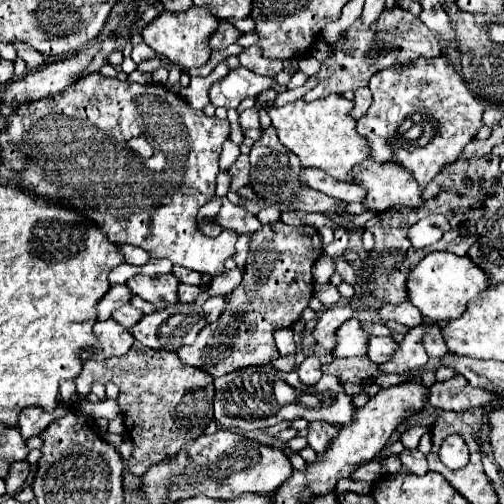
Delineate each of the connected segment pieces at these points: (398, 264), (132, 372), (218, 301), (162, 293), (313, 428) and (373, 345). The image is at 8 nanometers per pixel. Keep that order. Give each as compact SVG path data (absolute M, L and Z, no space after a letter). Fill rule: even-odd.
M393 209L389 213L381 213L375 215L373 219L367 221L365 229L373 233L375 237L375 245L369 251L367 259L365 259L365 275L369 279L369 289L375 295L377 301L381 303L389 303L389 305L397 305L405 301L405 279L411 271L411 267L415 267L423 257L425 251L413 251L411 243L407 239L407 229L421 217L421 209L417 213L417 209Z
M131 349L129 353L125 353L121 357L111 357L105 361L89 359L83 365L83 371L75 381L77 395L81 399L85 399L93 381L101 381L101 383L113 381L119 387L119 407L123 413L125 429L133 443L131 457L127 459L127 469L137 477L141 477L151 465L161 463L169 455L175 455L187 441L193 441L199 435L203 435L205 427L213 421L213 377L205 375L203 371L197 371L195 367L181 365L177 355L171 351L149 351L149 349L135 351L135 349Z
M217 295L217 297L209 297L203 303L203 315L207 319L207 323L213 323L219 315L221 315L221 307L225 307L225 297Z
M171 273L161 277L135 275L127 281L127 287L133 291L133 295L139 295L141 299L153 303L159 309L177 301L177 285L179 281Z
M311 421L309 423L309 435L307 435L307 443L313 447L315 453L323 451L329 443L329 439L333 439L333 435L337 435L339 427L327 423L327 421Z
M371 337L367 341L367 357L373 363L385 363L385 359L389 359L391 351L395 351L397 343L393 343L391 337Z

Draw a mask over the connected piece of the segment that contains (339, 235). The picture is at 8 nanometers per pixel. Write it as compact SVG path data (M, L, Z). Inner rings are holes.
M335 229L335 239L333 239L333 247L323 247L323 255L327 257L341 257L347 249L347 241L349 241L349 233L343 229Z

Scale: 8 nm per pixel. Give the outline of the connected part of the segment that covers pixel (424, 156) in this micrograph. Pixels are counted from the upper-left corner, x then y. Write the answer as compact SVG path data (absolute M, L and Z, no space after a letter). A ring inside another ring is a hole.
M443 55L437 59L415 59L407 69L385 69L369 81L369 89L373 93L373 103L369 111L357 119L357 133L365 137L371 149L369 159L375 163L395 163L405 167L421 189L427 187L443 165L453 163L463 147L477 135L477 129L483 127L483 103L473 97L455 67L449 65ZM415 113L427 115L437 123L435 135L431 135L427 145L417 145L401 133L401 123Z

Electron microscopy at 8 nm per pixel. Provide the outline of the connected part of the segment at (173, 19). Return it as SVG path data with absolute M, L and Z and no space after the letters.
M193 5L189 11L181 11L173 15L169 15L169 11L163 11L153 23L149 23L143 29L143 39L155 53L165 55L169 61L191 69L191 67L201 67L209 61L211 57L209 39L217 31L217 27L219 21L213 15L209 15L209 11Z

